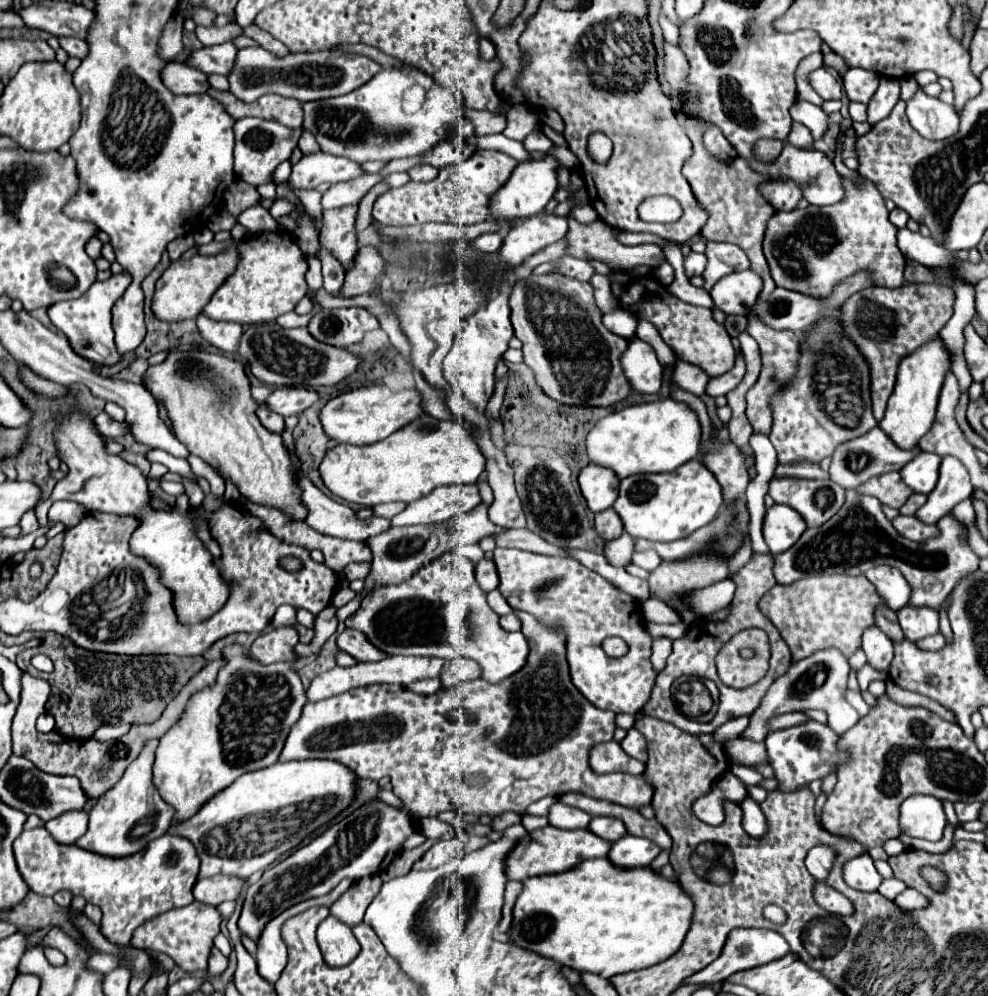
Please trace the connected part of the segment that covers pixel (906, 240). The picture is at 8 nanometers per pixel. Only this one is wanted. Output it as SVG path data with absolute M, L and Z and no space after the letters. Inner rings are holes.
M906 227L898 231L898 247L902 249L906 259L914 259L926 267L950 265L952 261L950 251L938 245L932 237L922 237L920 233L912 233Z

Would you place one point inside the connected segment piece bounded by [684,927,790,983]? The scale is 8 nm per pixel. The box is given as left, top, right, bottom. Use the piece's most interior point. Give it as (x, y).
(745, 948)

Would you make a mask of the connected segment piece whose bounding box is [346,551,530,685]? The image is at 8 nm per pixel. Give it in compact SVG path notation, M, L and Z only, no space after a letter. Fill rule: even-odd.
M448 551L448 553L440 555L438 559L422 565L410 579L406 579L406 581L402 581L402 583L398 583L398 585L378 585L376 589L372 589L372 591L368 593L368 597L362 597L362 603L360 603L358 611L346 619L346 627L362 631L362 633L366 635L366 639L368 639L372 645L376 645L382 653L386 653L388 657L392 657L392 655L420 655L420 657L438 657L438 659L454 659L454 657L474 659L474 661L480 665L480 669L482 669L482 679L488 681L488 683L492 683L492 685L498 685L498 683L502 683L504 679L512 677L514 673L518 673L518 671L526 665L528 655L530 655L530 643L526 641L526 637L524 637L520 631L518 631L518 633L508 633L508 631L504 631L504 629L500 627L500 623L498 623L498 613L494 613L494 611L488 607L488 603L486 603L486 593L478 587L478 583L476 583L476 579L474 579L474 563L472 563L472 561L466 561L466 557L462 557L462 555L454 553L454 551Z

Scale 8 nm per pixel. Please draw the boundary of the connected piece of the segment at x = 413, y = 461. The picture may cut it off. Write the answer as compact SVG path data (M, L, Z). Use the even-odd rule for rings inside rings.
M424 415L410 425L404 425L402 429L394 431L390 437L374 443L374 445L364 445L364 447L354 447L354 445L336 445L326 451L326 457L320 463L320 477L324 485L340 499L364 507L376 507L380 503L392 503L392 501L402 501L402 503L412 503L436 487L442 485L464 485L464 483L476 483L478 475L484 469L484 455L472 435L456 421L438 421L430 415Z

